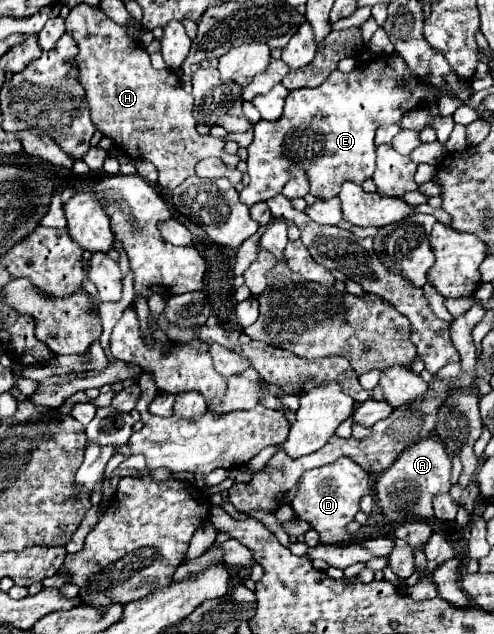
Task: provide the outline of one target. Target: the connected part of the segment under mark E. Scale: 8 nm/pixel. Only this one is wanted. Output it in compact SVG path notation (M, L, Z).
M396 53L380 55L380 59L366 61L364 65L358 65L350 73L334 71L322 85L318 85L314 89L290 91L280 119L276 119L276 121L260 119L254 125L254 141L248 147L248 177L250 177L250 181L240 191L242 203L250 207L258 201L266 201L266 199L278 195L284 189L284 185L288 183L292 167L300 167L306 173L308 181L310 181L310 193L320 199L336 197L340 193L340 185L344 181L354 181L354 183L362 185L374 173L374 163L376 163L374 133L376 133L376 129L380 125L398 123L406 111L424 103L424 95L426 95L426 91L424 91L424 85L420 83L420 77L414 75Z

